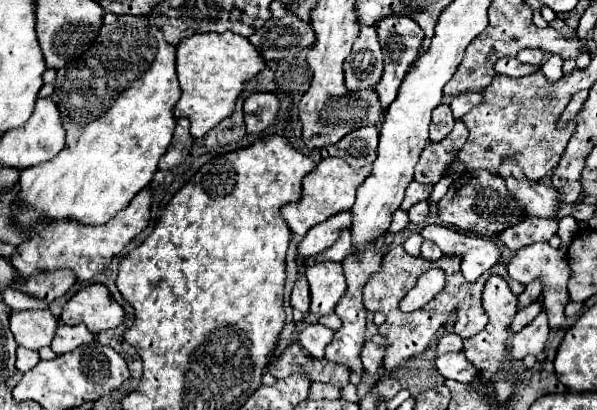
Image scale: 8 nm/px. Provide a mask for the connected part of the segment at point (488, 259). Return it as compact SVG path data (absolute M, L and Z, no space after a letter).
M428 225L421 232L424 240L433 241L445 255L461 257L461 273L467 281L479 279L499 261L499 247L489 237L475 237L443 225Z

